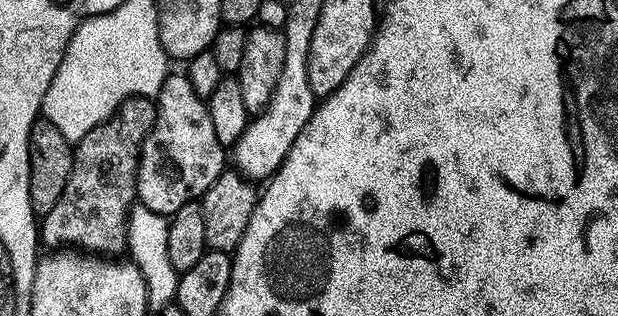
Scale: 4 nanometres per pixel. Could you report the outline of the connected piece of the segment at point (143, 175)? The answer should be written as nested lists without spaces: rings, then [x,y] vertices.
[[[182,73],[169,74],[159,94],[154,97],[156,104],[156,124],[146,137],[140,150],[140,163],[136,166],[136,197],[138,203],[158,215],[170,217],[182,205],[199,200],[218,181],[218,177],[226,170],[224,148],[214,133],[214,121],[210,121],[210,109],[205,96],[195,91],[189,76]]]

